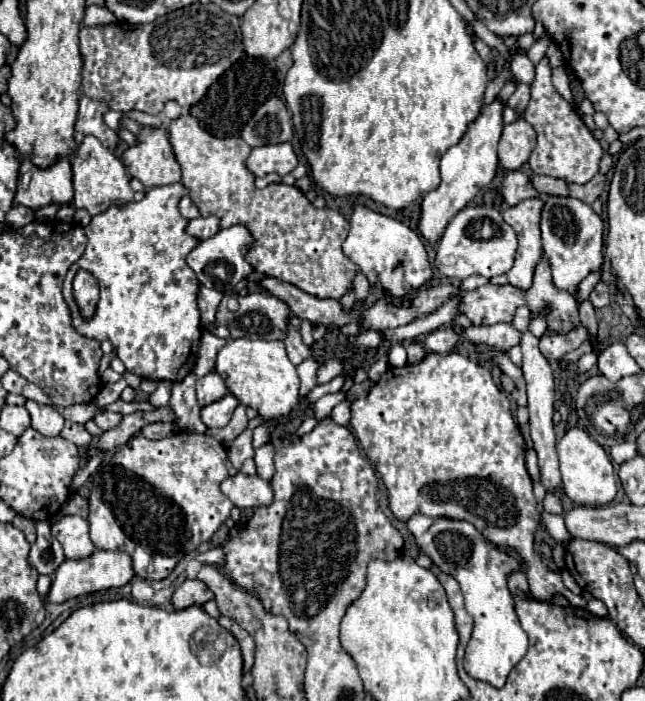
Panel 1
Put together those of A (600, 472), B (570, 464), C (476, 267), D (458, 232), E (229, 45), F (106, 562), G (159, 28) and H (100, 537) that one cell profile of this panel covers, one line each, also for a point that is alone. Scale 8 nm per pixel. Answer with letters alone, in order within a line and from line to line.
A B
C D
E G
F
H

